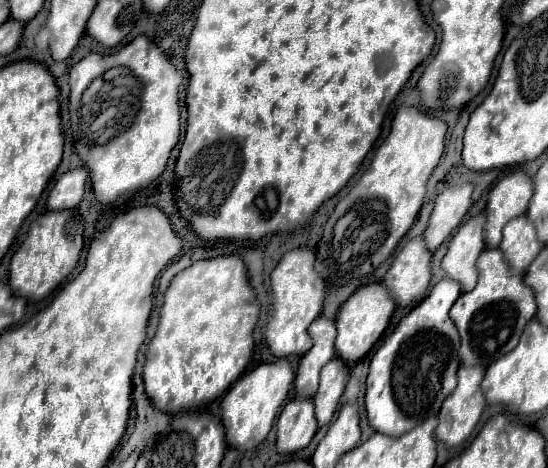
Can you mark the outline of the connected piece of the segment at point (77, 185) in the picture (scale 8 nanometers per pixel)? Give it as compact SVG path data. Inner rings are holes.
M75 168L65 172L53 186L47 198L47 208L49 210L67 210L75 208L85 192L85 180L87 180L87 168Z

